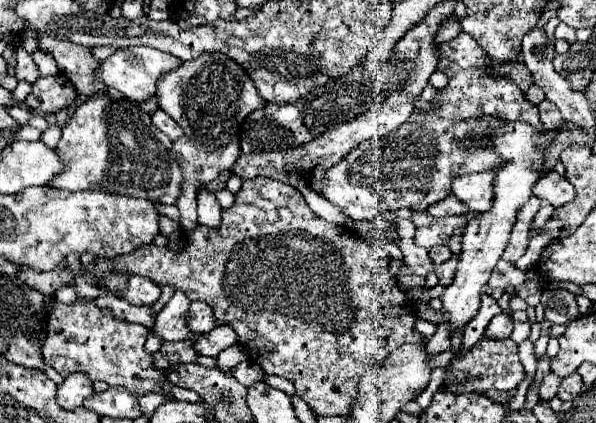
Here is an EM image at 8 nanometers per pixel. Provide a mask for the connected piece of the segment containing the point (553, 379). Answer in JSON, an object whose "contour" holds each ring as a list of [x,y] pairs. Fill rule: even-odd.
{"contour":[[[548,373],[546,379],[542,381],[542,387],[540,387],[540,399],[550,401],[556,395],[558,385],[560,385],[560,377],[556,377],[554,373]]]}

